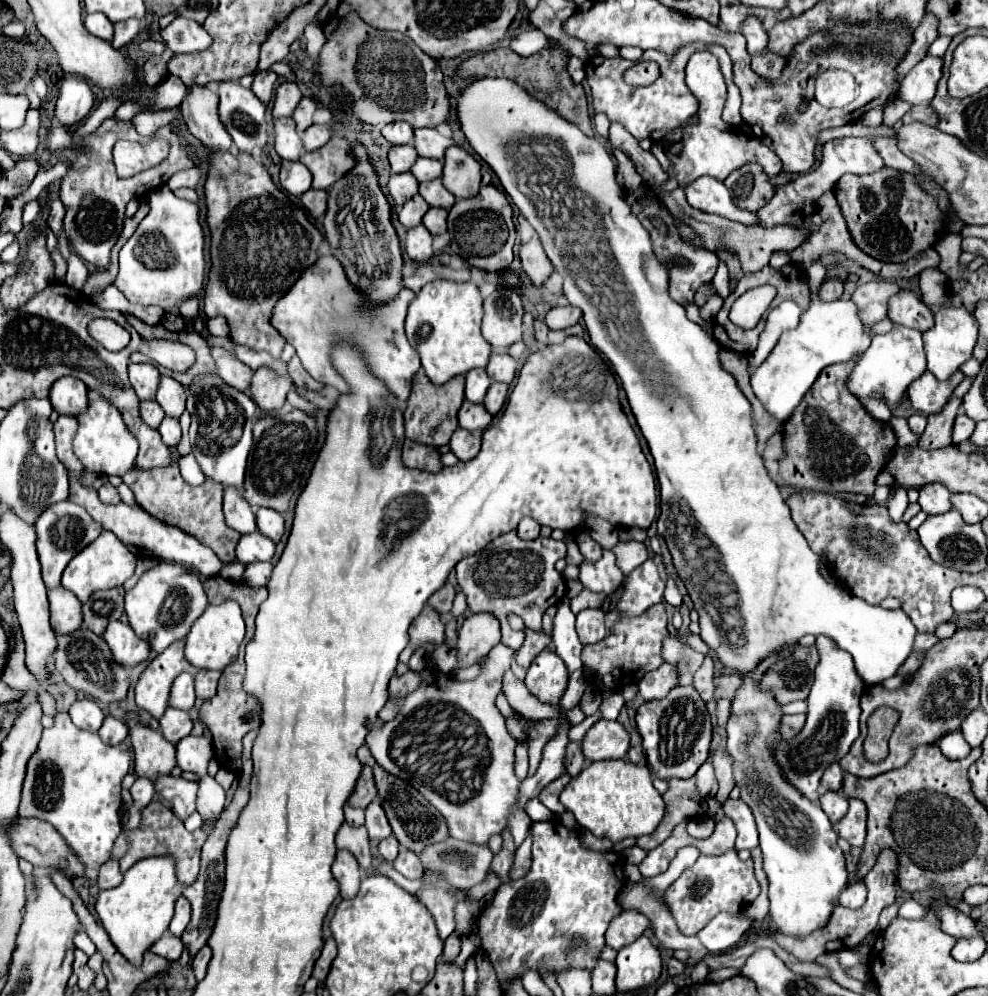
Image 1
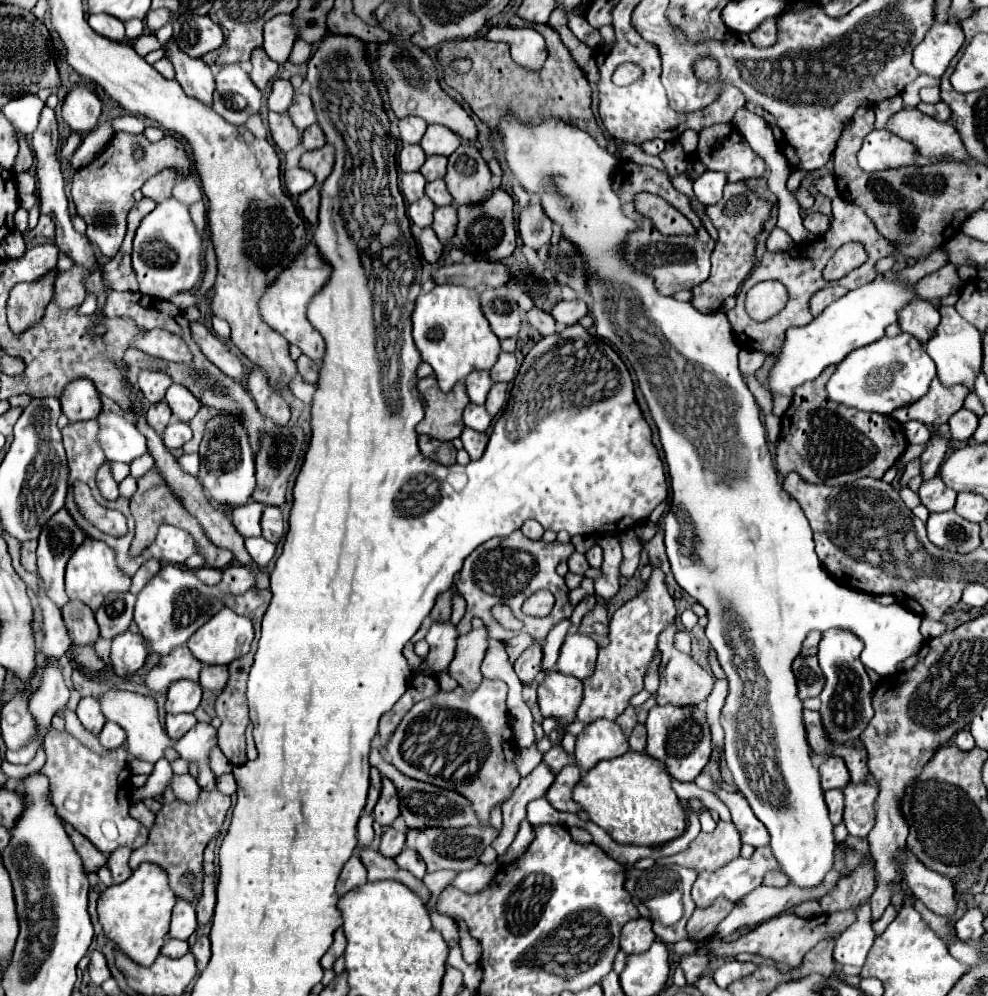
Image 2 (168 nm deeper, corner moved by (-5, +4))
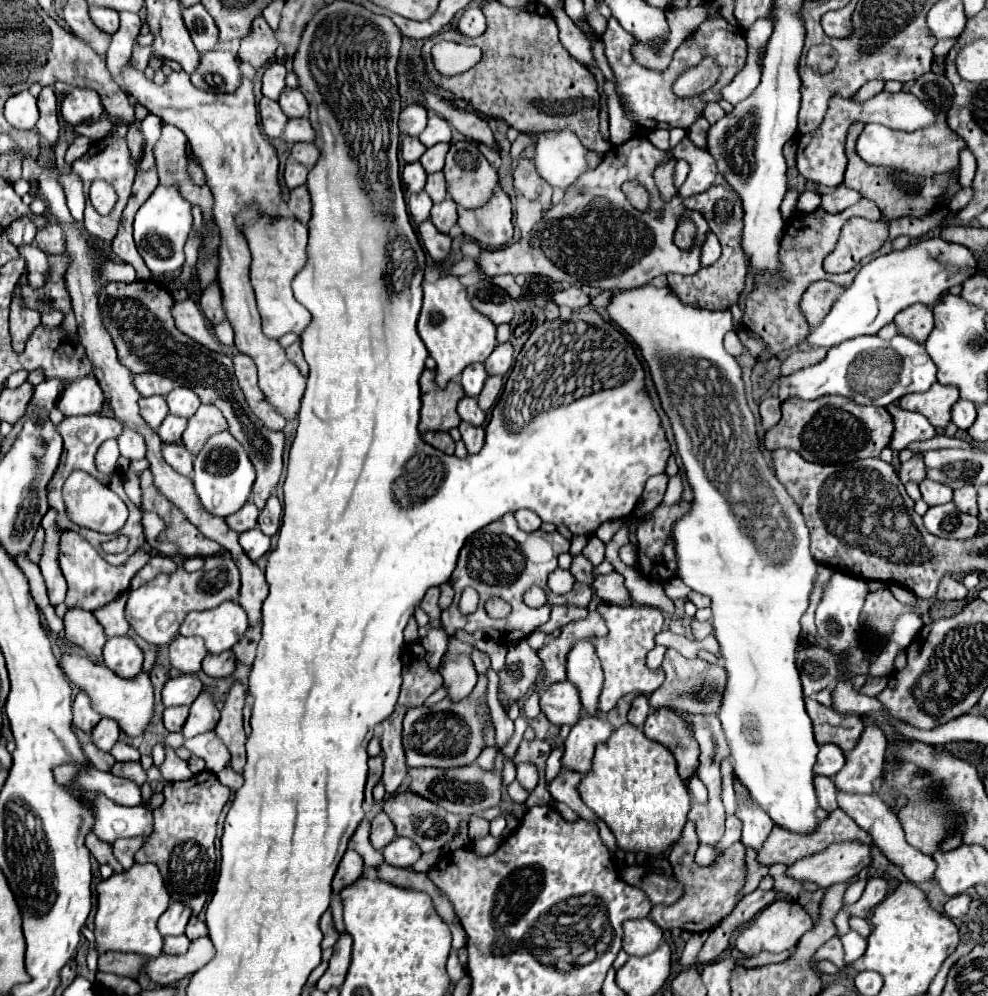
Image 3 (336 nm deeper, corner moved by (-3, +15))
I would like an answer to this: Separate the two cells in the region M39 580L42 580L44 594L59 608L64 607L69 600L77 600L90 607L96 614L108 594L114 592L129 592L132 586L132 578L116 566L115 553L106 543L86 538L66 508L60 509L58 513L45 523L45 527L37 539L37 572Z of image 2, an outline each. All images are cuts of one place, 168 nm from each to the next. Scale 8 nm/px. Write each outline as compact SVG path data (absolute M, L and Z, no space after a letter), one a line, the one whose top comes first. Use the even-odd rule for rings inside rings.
M66 508L60 509L58 513L45 523L45 527L37 539L37 576L42 580L44 594L59 608L69 602L65 591L65 567L74 549L84 541L86 535L81 531Z
M84 538L74 549L65 567L65 591L69 600L77 600L90 607L96 614L108 594L129 592L132 578L116 566L115 553L106 543Z

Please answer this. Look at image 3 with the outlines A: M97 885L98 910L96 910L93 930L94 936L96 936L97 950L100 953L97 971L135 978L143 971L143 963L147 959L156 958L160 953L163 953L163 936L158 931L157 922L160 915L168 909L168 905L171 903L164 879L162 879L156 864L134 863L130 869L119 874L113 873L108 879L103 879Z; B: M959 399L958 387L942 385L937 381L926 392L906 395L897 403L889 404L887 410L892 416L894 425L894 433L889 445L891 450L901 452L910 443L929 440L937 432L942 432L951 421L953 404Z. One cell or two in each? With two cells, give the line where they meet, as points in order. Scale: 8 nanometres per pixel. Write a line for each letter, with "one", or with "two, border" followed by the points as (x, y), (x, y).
A: two, border (100, 954), (111, 949), (137, 953), (146, 959)
B: two, border (898, 402), (903, 409), (910, 409), (921, 413), (938, 431)

